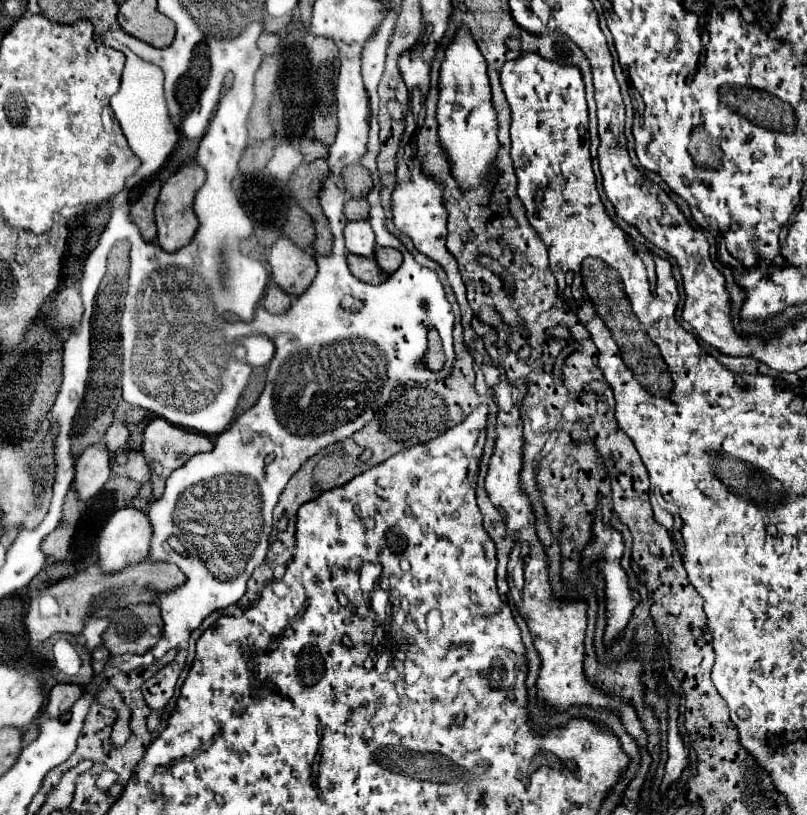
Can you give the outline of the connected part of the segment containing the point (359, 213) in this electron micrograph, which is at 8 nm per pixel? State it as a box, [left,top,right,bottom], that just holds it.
[344,199,370,221]

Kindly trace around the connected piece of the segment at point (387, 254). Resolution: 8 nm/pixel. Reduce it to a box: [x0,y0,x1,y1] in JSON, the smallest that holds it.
[374,247,402,275]

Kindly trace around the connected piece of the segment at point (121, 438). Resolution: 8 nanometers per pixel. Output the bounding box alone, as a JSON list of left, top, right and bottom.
[104,423,130,451]

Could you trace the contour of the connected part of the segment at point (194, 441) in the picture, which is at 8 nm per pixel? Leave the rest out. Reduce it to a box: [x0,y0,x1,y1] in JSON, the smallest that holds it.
[142,417,214,499]

